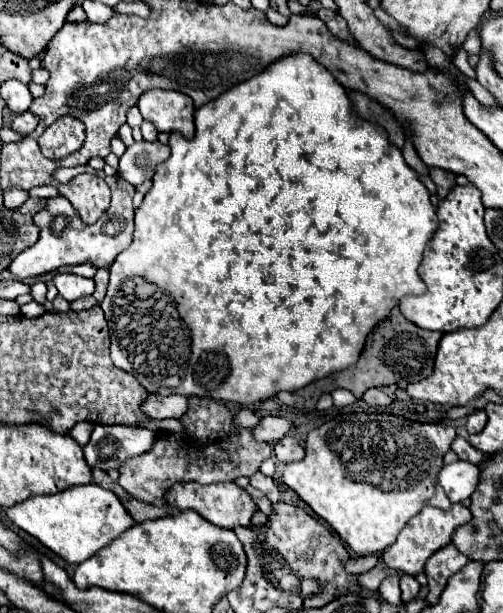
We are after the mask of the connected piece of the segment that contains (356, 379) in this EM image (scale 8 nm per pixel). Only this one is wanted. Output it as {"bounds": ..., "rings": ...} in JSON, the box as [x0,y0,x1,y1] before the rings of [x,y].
{"bounds":[278,308,442,410],"rings":[[[394,308],[390,312],[390,316],[380,322],[366,338],[366,346],[358,358],[358,362],[346,370],[334,372],[322,380],[316,380],[308,386],[304,386],[302,390],[294,390],[294,392],[278,392],[278,400],[298,408],[298,410],[314,410],[316,402],[322,394],[332,392],[336,388],[346,388],[350,390],[358,400],[362,398],[362,394],[368,388],[376,388],[376,386],[386,386],[386,384],[400,384],[406,386],[410,382],[418,382],[426,376],[432,374],[434,368],[434,356],[438,350],[438,342],[442,338],[442,332],[430,332],[430,330],[420,330],[416,324],[408,322],[398,308]]]}

